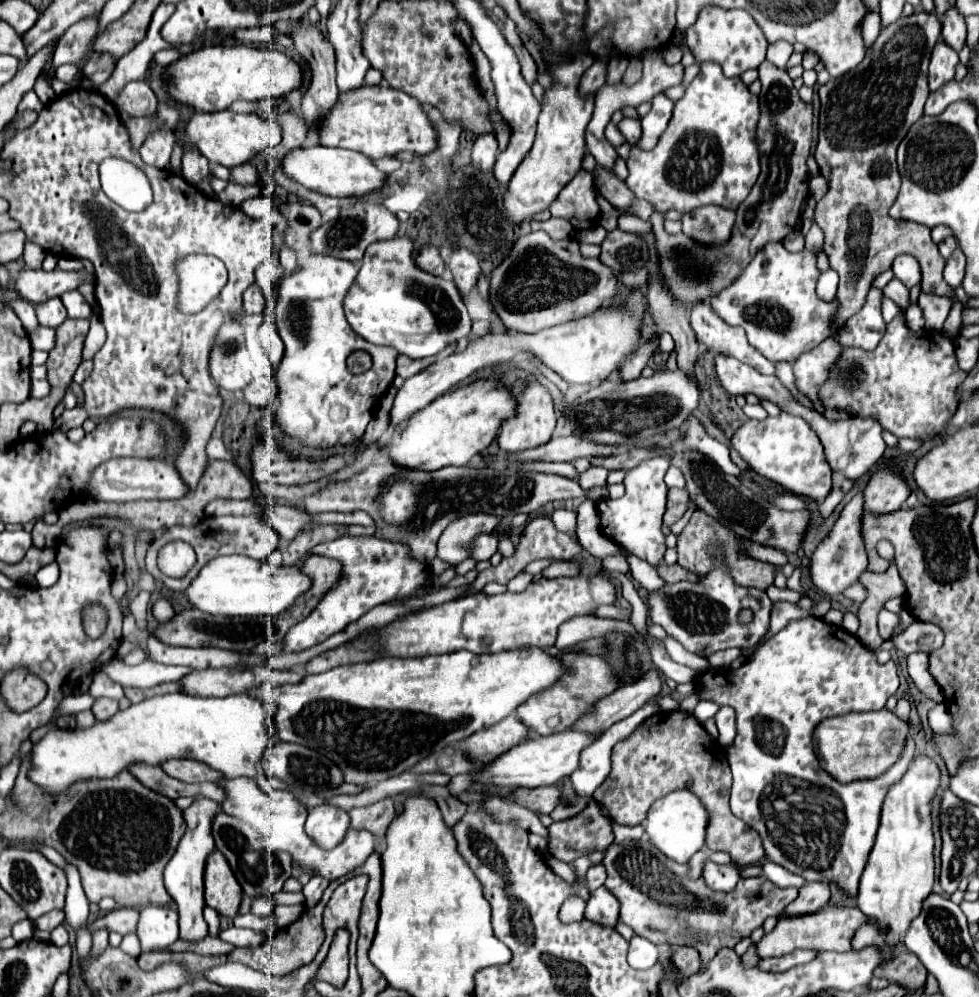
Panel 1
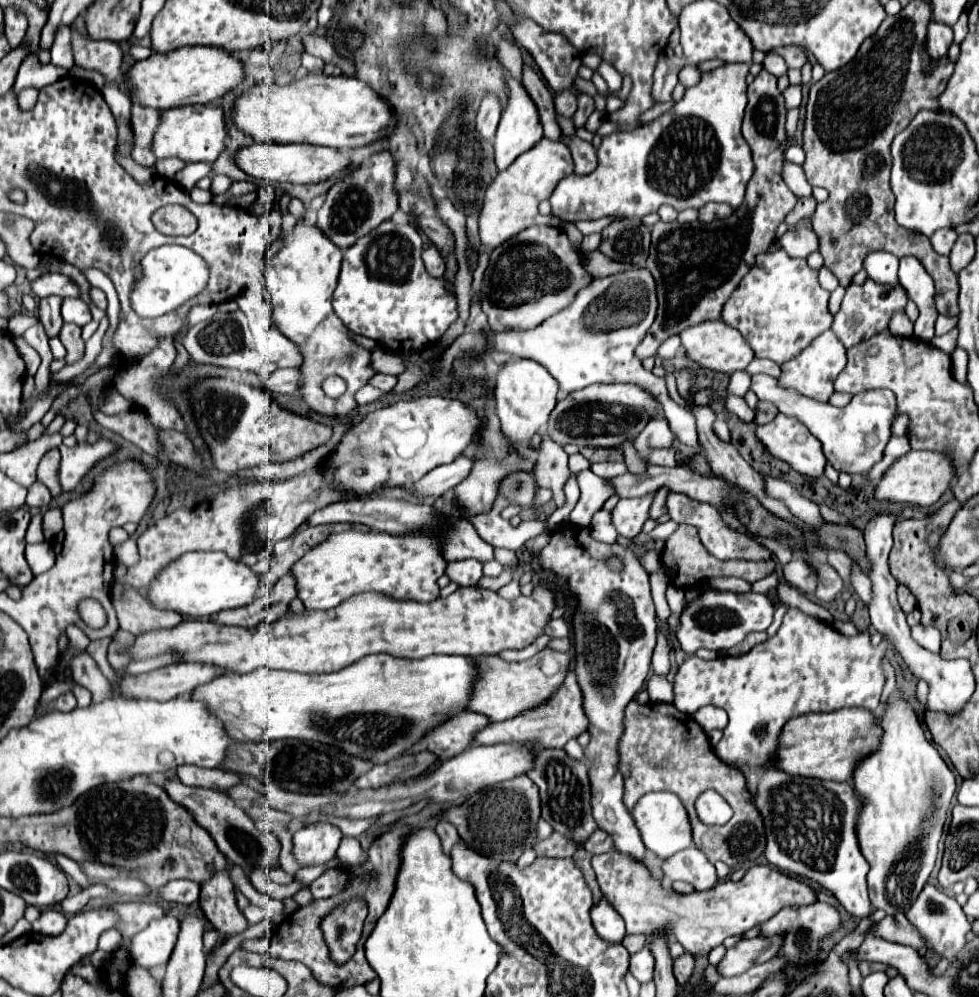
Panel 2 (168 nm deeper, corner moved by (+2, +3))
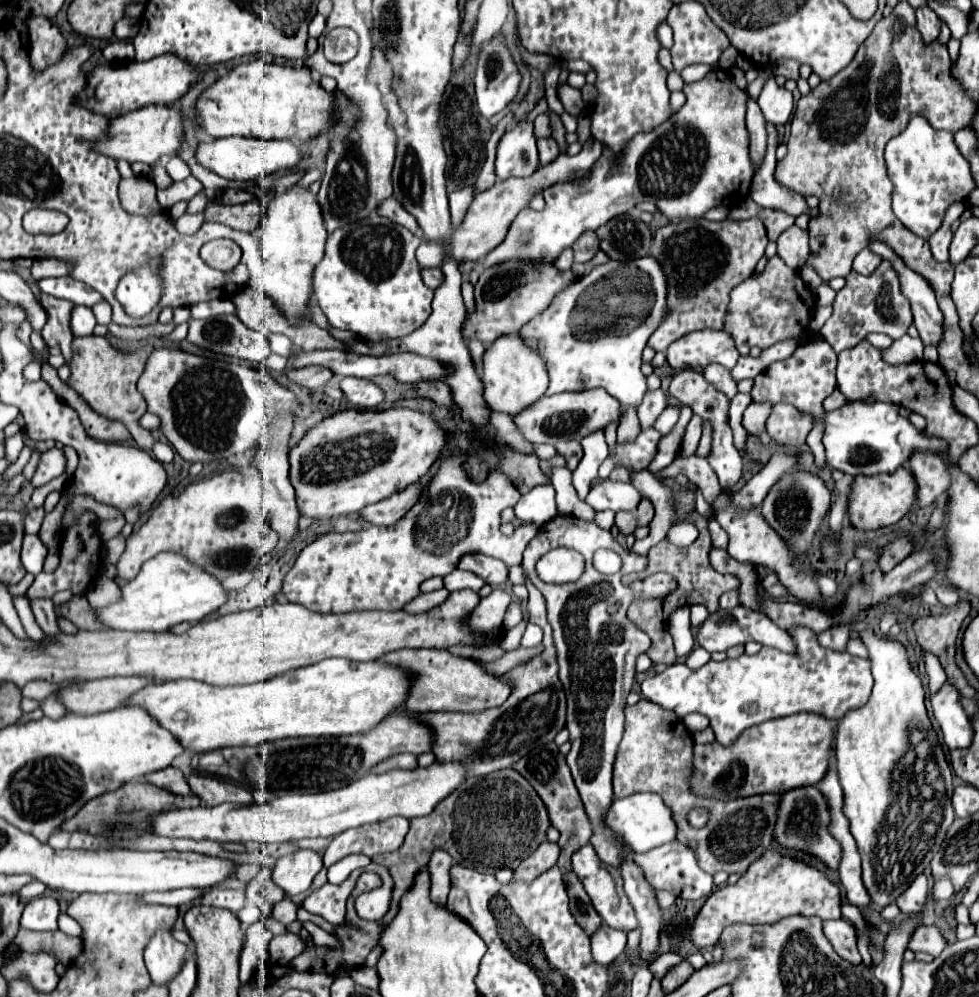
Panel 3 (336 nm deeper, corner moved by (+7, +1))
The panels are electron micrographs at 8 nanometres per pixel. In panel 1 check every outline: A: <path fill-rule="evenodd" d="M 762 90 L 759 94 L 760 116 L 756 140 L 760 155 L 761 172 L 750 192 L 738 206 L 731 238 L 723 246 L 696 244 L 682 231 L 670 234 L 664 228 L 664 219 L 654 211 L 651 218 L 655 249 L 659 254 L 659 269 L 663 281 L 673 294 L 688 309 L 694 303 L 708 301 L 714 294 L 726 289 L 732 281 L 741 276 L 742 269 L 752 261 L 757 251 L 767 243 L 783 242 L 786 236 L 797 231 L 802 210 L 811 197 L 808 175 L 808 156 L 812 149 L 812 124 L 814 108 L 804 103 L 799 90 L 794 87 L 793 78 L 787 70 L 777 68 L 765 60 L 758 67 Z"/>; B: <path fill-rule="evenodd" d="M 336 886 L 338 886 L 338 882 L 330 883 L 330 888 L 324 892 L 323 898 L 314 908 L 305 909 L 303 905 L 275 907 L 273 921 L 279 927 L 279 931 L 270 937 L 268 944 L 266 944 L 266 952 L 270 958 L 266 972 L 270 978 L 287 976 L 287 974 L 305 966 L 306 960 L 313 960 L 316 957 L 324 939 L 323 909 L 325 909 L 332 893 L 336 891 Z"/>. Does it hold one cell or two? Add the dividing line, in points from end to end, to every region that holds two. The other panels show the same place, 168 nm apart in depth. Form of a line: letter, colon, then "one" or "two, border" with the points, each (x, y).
A: one
B: two, border (304, 908), (294, 921), (279, 929)

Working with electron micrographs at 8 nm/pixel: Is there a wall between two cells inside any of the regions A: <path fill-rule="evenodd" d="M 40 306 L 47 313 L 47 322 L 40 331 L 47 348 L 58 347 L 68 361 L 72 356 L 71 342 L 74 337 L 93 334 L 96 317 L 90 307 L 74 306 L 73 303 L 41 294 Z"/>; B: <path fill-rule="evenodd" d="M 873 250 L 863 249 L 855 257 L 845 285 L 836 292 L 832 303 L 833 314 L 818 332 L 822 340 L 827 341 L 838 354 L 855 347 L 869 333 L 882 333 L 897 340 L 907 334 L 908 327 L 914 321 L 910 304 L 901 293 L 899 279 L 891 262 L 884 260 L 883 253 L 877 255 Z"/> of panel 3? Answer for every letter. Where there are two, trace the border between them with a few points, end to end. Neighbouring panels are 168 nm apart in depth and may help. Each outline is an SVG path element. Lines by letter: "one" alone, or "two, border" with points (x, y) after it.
A: two, border (74, 306), (69, 313), (69, 328), (74, 336)
B: two, border (883, 259), (882, 263), (871, 274), (865, 275), (854, 269), (852, 270)

